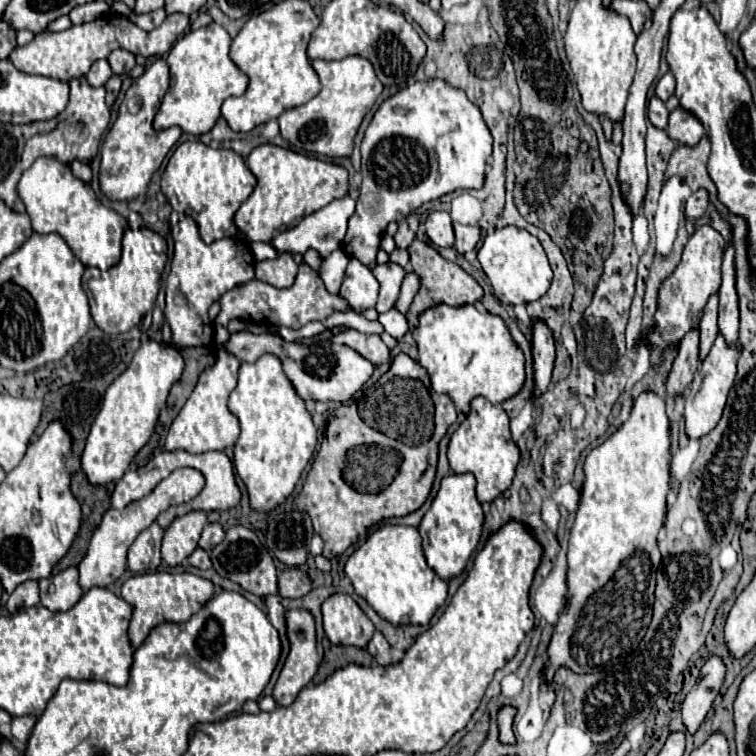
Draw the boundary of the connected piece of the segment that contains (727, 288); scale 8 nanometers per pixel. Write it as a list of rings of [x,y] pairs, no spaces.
[[[731,243],[723,257],[723,283],[719,289],[719,331],[725,335],[727,343],[737,341],[739,333],[739,297],[735,291],[733,257],[735,249]]]

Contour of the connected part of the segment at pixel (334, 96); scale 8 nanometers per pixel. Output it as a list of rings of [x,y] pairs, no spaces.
[[[345,57],[341,61],[313,61],[313,69],[321,79],[321,91],[309,103],[287,109],[279,115],[281,137],[295,149],[325,157],[351,157],[353,139],[365,117],[383,91],[373,65],[363,57]]]

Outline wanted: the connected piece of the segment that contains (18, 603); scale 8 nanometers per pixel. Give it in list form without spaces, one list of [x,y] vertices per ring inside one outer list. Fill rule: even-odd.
[[[25,581],[11,593],[11,597],[7,601],[7,609],[9,609],[9,613],[15,613],[23,607],[33,607],[37,603],[39,603],[39,585],[37,585],[37,581]]]

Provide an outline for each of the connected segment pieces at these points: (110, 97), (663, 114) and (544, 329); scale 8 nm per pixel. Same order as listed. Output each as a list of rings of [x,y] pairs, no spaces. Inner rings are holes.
[[[113,75],[113,77],[105,83],[105,89],[107,89],[107,105],[111,107],[111,105],[115,103],[117,95],[119,95],[119,89],[121,89],[121,77],[119,77],[119,75]]]
[[[651,97],[649,101],[649,107],[647,107],[647,115],[649,115],[649,121],[659,127],[659,129],[665,129],[667,127],[667,117],[669,117],[669,111],[665,107],[665,103],[659,99],[659,97]]]
[[[533,321],[533,369],[535,369],[535,395],[541,395],[549,381],[555,361],[555,341],[551,329],[541,321]]]

